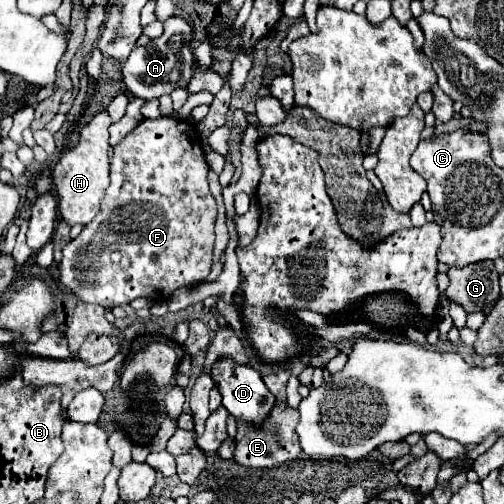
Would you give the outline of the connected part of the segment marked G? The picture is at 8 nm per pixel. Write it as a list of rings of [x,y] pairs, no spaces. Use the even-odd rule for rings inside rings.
[[[478,262],[464,268],[450,268],[448,278],[450,286],[444,294],[452,302],[458,302],[466,310],[466,314],[488,310],[500,296],[494,262]]]

